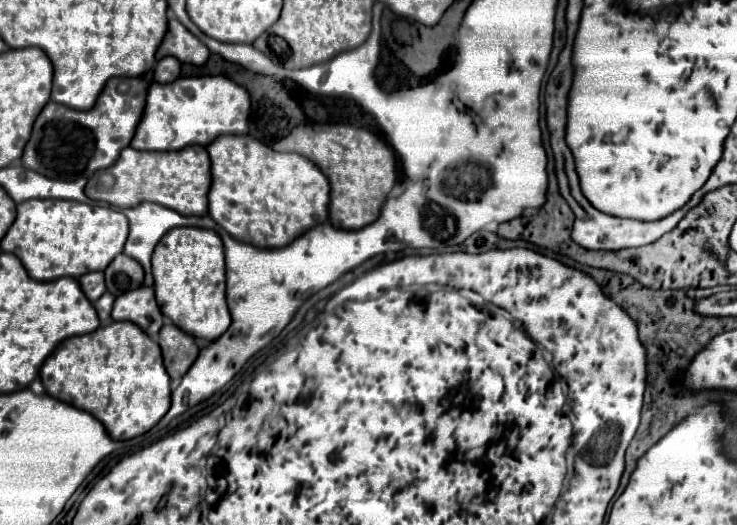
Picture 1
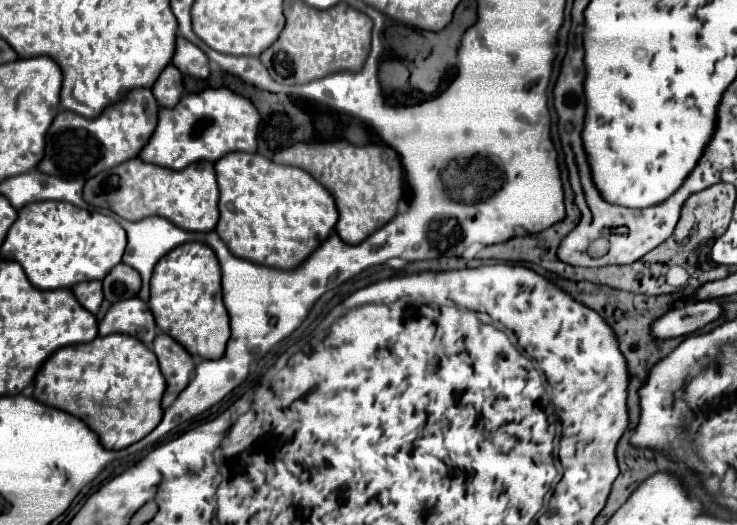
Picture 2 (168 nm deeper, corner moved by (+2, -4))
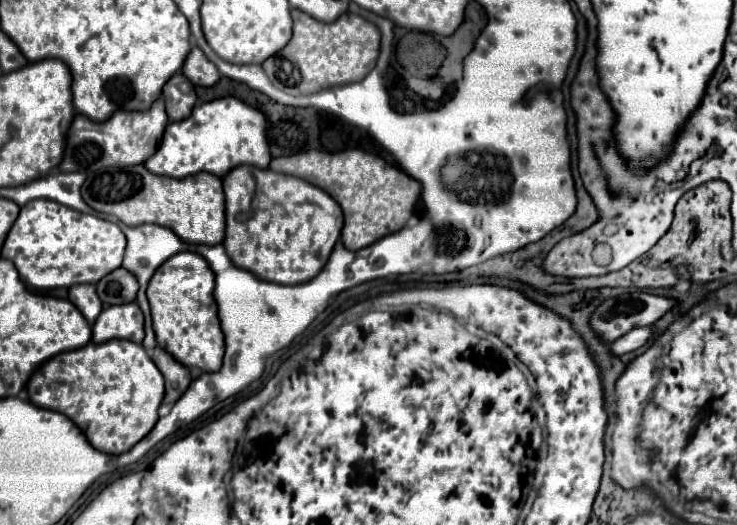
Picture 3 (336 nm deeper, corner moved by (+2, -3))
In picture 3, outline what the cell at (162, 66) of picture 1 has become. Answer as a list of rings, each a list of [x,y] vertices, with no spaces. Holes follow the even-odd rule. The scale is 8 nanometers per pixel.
[[[177,73],[165,83],[163,99],[165,99],[165,111],[169,119],[179,121],[191,113],[191,107],[195,105],[197,95],[195,95],[193,83],[185,75]]]

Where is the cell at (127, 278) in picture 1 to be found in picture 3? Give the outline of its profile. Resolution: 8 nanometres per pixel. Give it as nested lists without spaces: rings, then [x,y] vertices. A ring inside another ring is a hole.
[[[123,267],[111,271],[97,283],[97,295],[107,305],[131,303],[131,301],[135,301],[137,291],[139,291],[139,283],[137,283],[135,275],[131,275]]]

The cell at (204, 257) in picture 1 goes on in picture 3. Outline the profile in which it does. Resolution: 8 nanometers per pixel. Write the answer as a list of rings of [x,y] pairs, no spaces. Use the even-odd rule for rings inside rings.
[[[181,251],[169,257],[151,277],[147,299],[151,305],[153,329],[157,345],[177,357],[185,367],[199,367],[201,371],[217,371],[225,353],[225,335],[213,297],[215,273],[207,261],[193,251]]]

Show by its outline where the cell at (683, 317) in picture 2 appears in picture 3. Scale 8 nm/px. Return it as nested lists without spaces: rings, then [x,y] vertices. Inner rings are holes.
[[[635,327],[631,333],[623,335],[619,341],[611,343],[611,351],[615,351],[615,355],[619,353],[629,353],[635,351],[643,345],[647,345],[647,341],[651,341],[655,337],[655,329],[653,327]]]

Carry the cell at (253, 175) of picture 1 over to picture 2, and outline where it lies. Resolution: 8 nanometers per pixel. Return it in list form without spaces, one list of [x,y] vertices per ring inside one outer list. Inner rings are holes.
[[[231,152],[215,162],[215,172],[221,192],[219,200],[221,216],[215,230],[223,238],[231,254],[237,258],[269,268],[275,266],[279,270],[293,270],[327,240],[327,236],[333,232],[337,224],[339,214],[333,196],[309,172],[303,172],[301,168],[275,164],[261,154]]]

